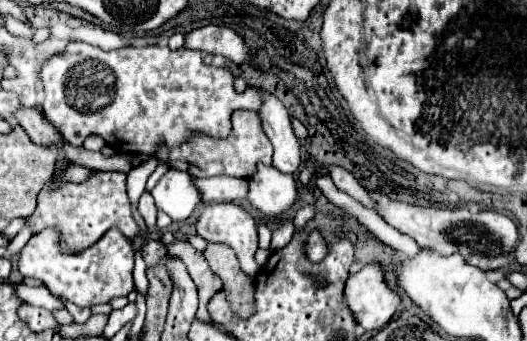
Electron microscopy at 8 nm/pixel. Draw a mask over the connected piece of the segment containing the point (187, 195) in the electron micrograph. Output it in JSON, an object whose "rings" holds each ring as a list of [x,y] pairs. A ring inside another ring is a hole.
{"rings":[[[169,169],[151,191],[155,205],[173,221],[187,219],[199,203],[199,193],[191,183],[191,175],[179,169]]]}

